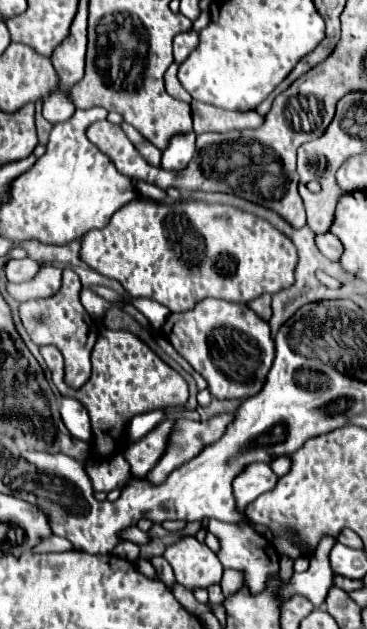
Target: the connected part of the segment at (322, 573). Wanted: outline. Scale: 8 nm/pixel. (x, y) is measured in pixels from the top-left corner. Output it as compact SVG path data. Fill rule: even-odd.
M326 537L320 543L322 545L318 545L309 560L308 571L294 573L287 582L283 583L278 595L284 597L284 601L292 593L300 593L300 595L308 597L314 603L314 607L320 607L325 602L327 592L333 584L329 553L334 546L334 539Z

